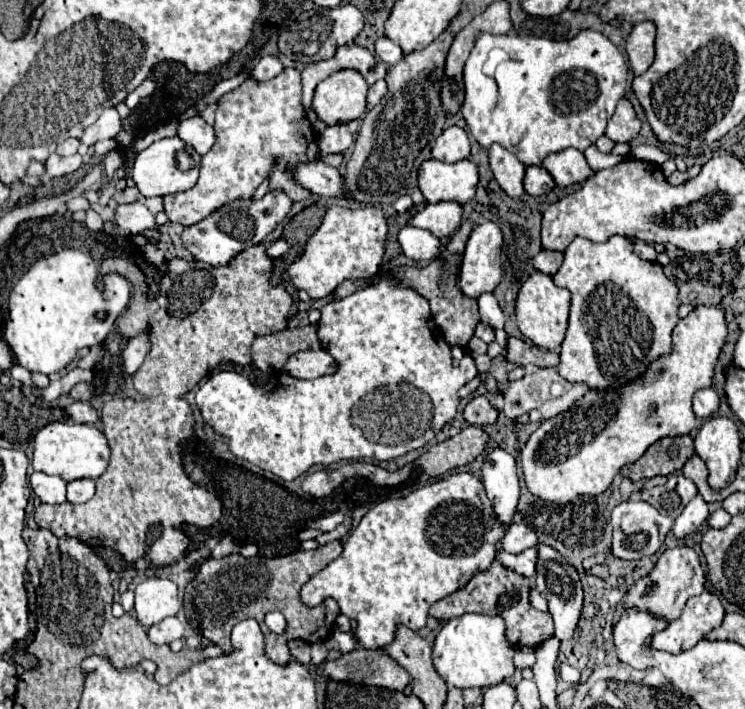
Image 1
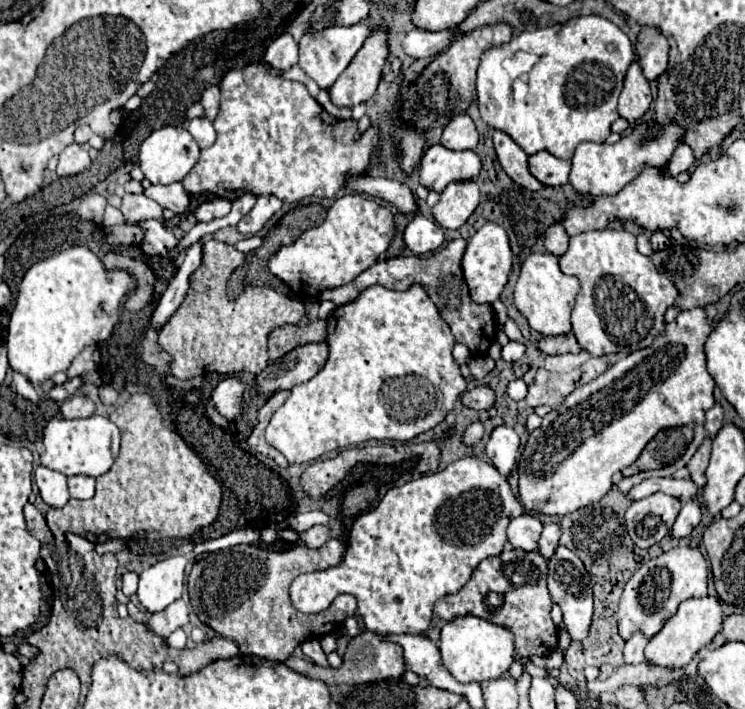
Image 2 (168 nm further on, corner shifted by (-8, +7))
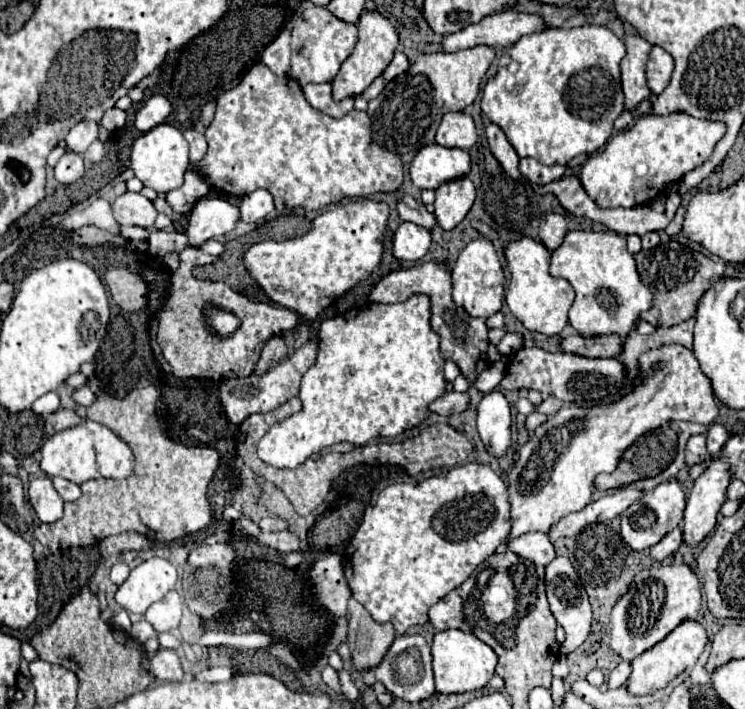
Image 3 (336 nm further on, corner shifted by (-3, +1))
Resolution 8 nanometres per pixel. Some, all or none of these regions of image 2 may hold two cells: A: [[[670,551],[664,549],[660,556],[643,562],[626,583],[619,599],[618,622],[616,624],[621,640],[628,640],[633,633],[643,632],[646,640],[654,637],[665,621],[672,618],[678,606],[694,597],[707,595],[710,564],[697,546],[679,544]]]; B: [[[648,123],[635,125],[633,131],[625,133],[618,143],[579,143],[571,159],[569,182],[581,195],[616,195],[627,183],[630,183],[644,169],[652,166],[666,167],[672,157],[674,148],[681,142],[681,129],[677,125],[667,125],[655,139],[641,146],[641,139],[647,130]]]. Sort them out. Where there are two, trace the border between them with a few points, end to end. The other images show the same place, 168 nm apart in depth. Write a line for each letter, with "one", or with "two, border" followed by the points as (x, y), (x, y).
A: one
B: one

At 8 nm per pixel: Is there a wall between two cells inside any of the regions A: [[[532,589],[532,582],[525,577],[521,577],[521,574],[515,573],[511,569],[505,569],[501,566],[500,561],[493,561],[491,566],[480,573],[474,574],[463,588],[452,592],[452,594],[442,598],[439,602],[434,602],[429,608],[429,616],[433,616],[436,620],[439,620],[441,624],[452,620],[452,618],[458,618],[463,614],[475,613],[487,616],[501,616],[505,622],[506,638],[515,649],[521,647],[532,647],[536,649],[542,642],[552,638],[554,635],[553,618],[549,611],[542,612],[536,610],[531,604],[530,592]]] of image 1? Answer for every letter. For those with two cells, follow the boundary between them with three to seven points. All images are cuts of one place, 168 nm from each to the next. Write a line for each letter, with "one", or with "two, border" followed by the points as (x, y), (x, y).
A: one

